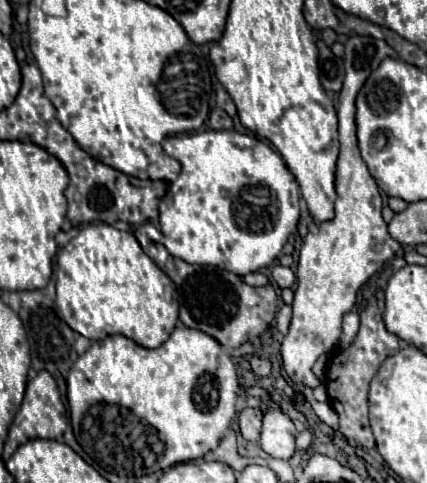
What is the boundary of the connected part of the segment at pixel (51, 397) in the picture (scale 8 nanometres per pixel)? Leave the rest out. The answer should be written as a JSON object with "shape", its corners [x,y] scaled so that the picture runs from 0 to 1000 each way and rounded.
{"shape":[[[96,766],[96,770],[87,770],[87,778],[77,787],[63,791],[54,836],[47,839],[23,890],[37,894],[40,915],[56,919],[84,907],[136,911],[145,905],[152,886],[157,886],[152,841],[138,820],[133,791],[124,787],[124,778],[110,766]]]}

